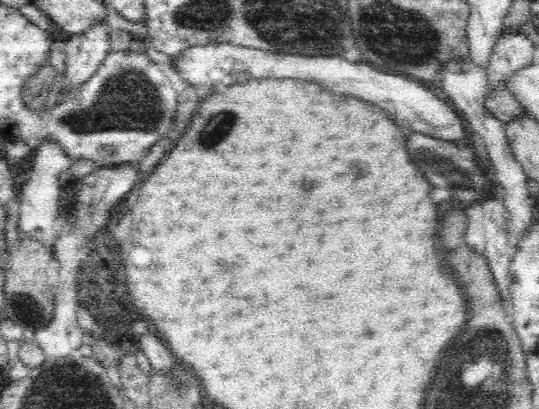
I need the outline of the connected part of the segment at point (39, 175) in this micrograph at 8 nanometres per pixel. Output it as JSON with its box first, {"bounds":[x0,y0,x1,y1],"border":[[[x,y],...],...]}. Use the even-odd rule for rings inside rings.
{"bounds":[16,139,73,249],"border":[[[42,139],[40,145],[32,151],[32,168],[28,172],[26,181],[16,196],[19,201],[18,233],[19,241],[32,241],[40,243],[43,247],[50,249],[58,237],[58,230],[55,228],[54,221],[61,213],[58,206],[61,192],[60,173],[68,169],[73,162],[71,155],[65,147],[55,139]]]}

